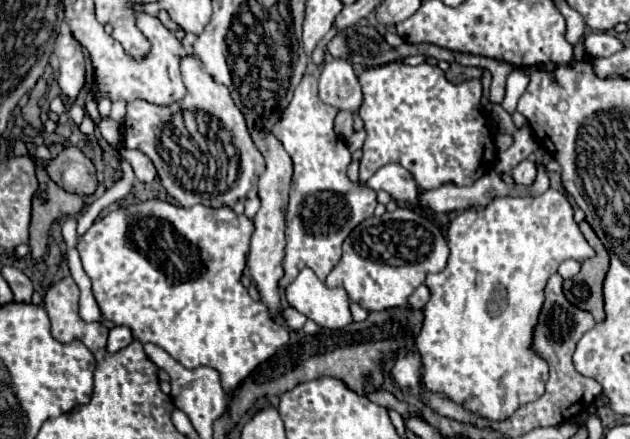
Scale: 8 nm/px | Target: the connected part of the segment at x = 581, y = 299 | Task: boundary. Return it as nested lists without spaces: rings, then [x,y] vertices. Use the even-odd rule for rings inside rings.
[[[582,221],[580,229],[586,237],[586,241],[594,247],[596,257],[586,259],[582,263],[582,269],[576,277],[572,277],[570,281],[564,281],[564,295],[570,299],[572,305],[590,311],[594,315],[594,319],[600,323],[604,321],[604,301],[602,301],[602,283],[604,277],[608,273],[608,253],[602,245],[602,241],[596,237],[596,233],[592,231],[592,227]]]

